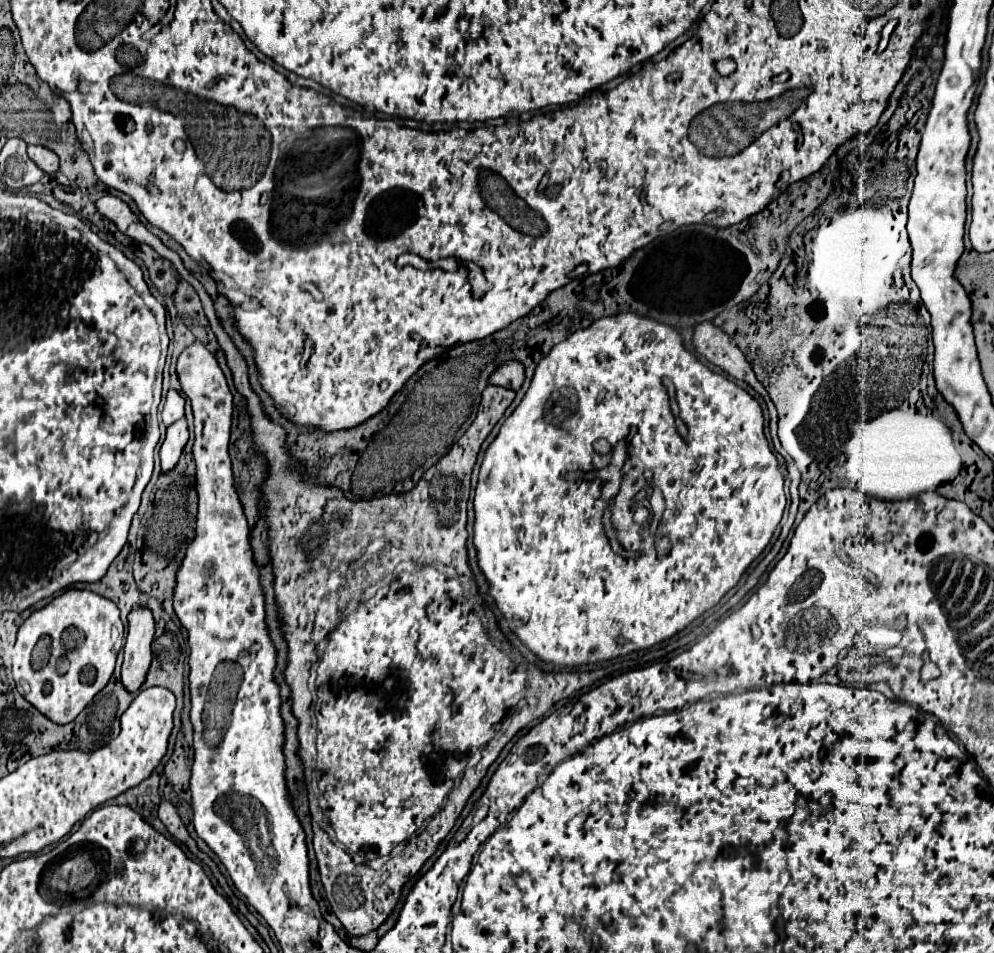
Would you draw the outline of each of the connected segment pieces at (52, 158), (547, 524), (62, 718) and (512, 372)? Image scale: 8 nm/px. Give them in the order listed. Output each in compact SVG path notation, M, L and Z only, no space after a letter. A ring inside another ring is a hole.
M28 145L28 157L44 171L44 173L56 173L58 171L58 157L42 147L42 145Z
M621 312L613 316L604 317L594 322L594 324L590 325L588 328L580 329L572 335L570 335L567 339L554 346L554 349L540 361L540 365L536 367L536 373L534 373L534 379L532 379L532 385L530 385L530 389L528 389L528 393L526 393L526 397L522 399L522 403L516 407L516 411L504 421L504 425L502 425L502 429L500 429L500 433L498 433L498 437L490 443L490 447L488 447L488 451L486 451L486 455L484 455L484 463L482 463L482 469L480 469L480 481L478 481L478 487L476 487L476 497L474 497L474 511L476 511L476 523L474 523L474 545L476 545L476 551L478 551L478 565L480 565L480 569L482 569L482 573L484 573L484 577L488 579L488 583L490 583L490 595L496 599L496 605L498 605L498 609L504 613L504 617L508 619L508 625L514 629L514 633L520 637L520 641L524 643L524 645L528 645L528 649L532 651L532 653L536 653L538 657L542 657L544 661L548 661L548 663L554 663L554 665L584 665L584 663L598 663L598 661L608 661L608 659L612 659L612 657L618 657L618 655L626 655L626 653L632 653L632 651L638 651L638 649L648 649L648 647L652 647L652 645L656 645L656 643L660 643L660 641L664 641L664 639L670 639L674 633L678 633L678 631L682 631L686 625L690 625L696 617L700 617L704 611L708 611L708 609L712 609L738 581L740 581L740 577L742 577L742 573L750 567L750 563L766 549L766 545L770 543L770 539L772 539L772 533L776 531L776 527L778 527L778 523L780 523L780 519L782 519L782 513L784 513L784 509L786 507L786 497L784 493L784 477L782 477L782 473L780 473L780 469L778 469L778 461L776 461L776 457L774 457L774 453L770 451L770 447L768 447L768 441L766 441L766 437L764 437L764 417L762 417L762 409L760 409L760 405L758 405L758 401L756 399L752 399L742 387L738 387L736 383L732 383L732 381L728 381L724 375L716 375L714 371L710 371L706 365L702 365L686 347L684 347L684 343L682 343L682 337L670 327L670 325L664 325L664 323L660 323L658 321L654 321L654 319L650 319L649 317L640 316L634 312ZM664 377L670 377L670 381L676 385L676 401L678 401L678 407L680 407L680 419L686 423L686 427L688 427L688 447L696 453L696 473L692 475L692 479L688 481L688 487L684 489L684 495L678 495L678 503L676 505L672 505L672 547L670 547L670 551L654 551L654 543L644 543L644 549L630 549L630 555L628 557L622 557L622 555L616 555L614 551L612 551L612 547L606 543L606 535L604 535L604 525L602 525L602 503L600 503L600 497L602 497L602 489L590 489L592 485L592 473L594 471L600 471L602 467L606 467L608 465L608 457L604 457L604 455L598 455L594 449L592 449L592 443L596 441L596 439L608 439L610 443L612 443L612 447L620 441L620 439L624 439L624 435L628 435L628 431L632 431L632 429L636 429L636 423L652 423L652 417L654 415L660 415L660 417L666 417L668 421L672 421L674 423L674 417L670 415L670 409L666 409L668 407L668 395L666 395L666 387L664 387L664 383L662 383L662 379Z
M66 591L54 601L50 601L44 609L34 611L20 625L18 639L12 651L12 675L16 689L32 707L36 707L50 721L58 725L72 723L94 699L94 695L102 691L110 681L116 655L122 645L124 627L120 621L120 611L110 599L104 599L90 591ZM72 629L80 633L74 633ZM38 635L52 637L52 657L44 669L34 671L30 667L30 653L38 641ZM60 657L66 657L70 661L66 675L58 675L56 671L56 661Z
M510 361L504 367L500 367L496 371L496 375L490 377L490 383L518 391L522 387L522 383L524 383L524 367L520 363Z

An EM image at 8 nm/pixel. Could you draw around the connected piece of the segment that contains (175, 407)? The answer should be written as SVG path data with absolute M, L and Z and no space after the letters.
M170 389L166 395L166 405L162 409L162 423L170 427L172 423L176 423L176 419L182 417L184 417L184 397L178 391Z

